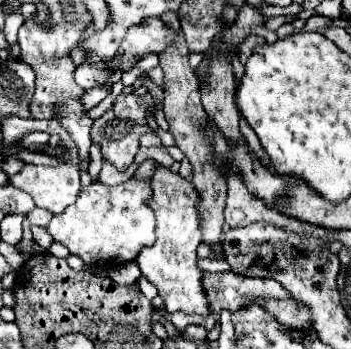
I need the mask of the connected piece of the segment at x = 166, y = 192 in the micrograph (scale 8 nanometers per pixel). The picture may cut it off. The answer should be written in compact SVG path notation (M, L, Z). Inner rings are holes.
M157 167L153 179L153 199L149 201L151 209L157 217L157 241L153 247L145 247L137 257L137 265L141 273L157 287L159 297L165 303L169 313L181 311L187 315L211 315L211 307L201 283L201 269L197 267L197 247L203 243L201 239L201 219L197 217L197 193L193 185L179 177L177 173Z

